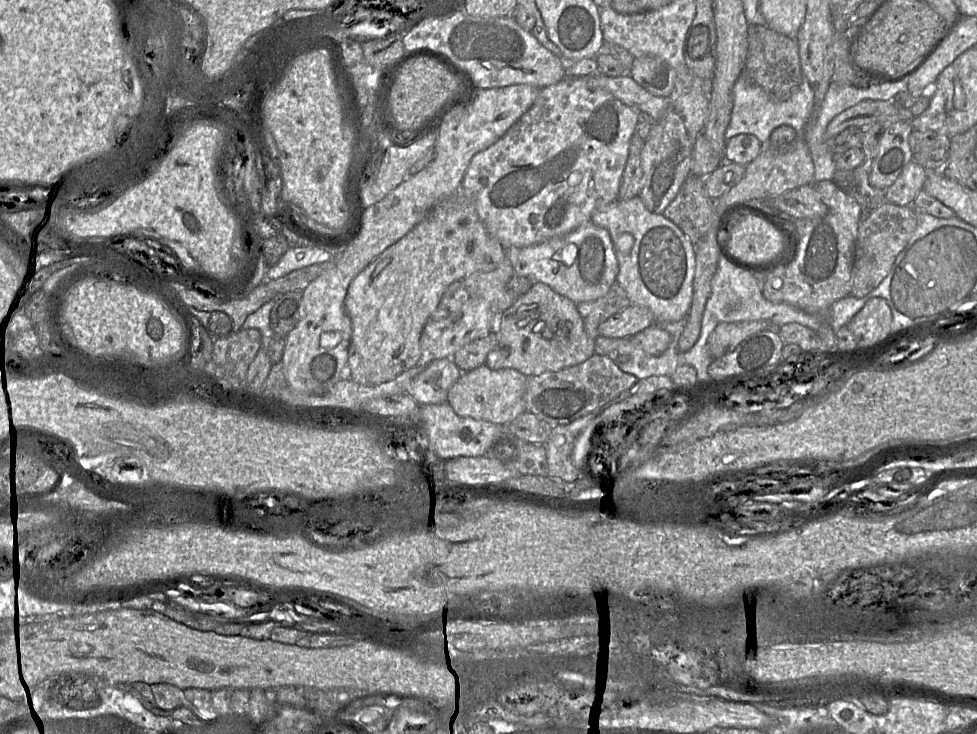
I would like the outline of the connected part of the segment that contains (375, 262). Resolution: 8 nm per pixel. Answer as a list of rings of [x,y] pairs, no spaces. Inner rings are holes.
[[[462,190],[444,198],[436,203],[427,213],[425,218],[418,223],[410,232],[398,240],[396,243],[385,249],[379,256],[373,259],[365,268],[358,272],[351,282],[345,298],[345,311],[351,321],[352,336],[349,345],[348,364],[351,371],[351,380],[362,385],[377,385],[394,380],[401,373],[421,365],[422,351],[420,347],[420,336],[426,322],[436,313],[440,299],[446,288],[457,280],[477,272],[489,272],[496,269],[506,260],[506,250],[499,241],[494,239],[486,230],[478,217],[476,206],[471,197]]]

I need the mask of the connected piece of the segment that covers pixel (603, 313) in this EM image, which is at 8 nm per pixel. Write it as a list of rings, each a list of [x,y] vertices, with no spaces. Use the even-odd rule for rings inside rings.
[[[616,282],[604,296],[594,301],[576,303],[576,308],[583,319],[586,333],[595,339],[599,325],[630,304],[623,288]]]

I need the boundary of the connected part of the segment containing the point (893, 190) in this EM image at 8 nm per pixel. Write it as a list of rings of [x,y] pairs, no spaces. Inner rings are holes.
[[[911,161],[897,180],[884,191],[888,203],[909,206],[922,191],[927,170],[915,161]]]

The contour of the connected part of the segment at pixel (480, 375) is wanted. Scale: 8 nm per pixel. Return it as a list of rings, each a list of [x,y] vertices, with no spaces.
[[[481,365],[463,372],[448,391],[446,402],[460,416],[484,420],[493,424],[506,424],[526,412],[525,384],[528,376],[513,369],[492,369]]]

